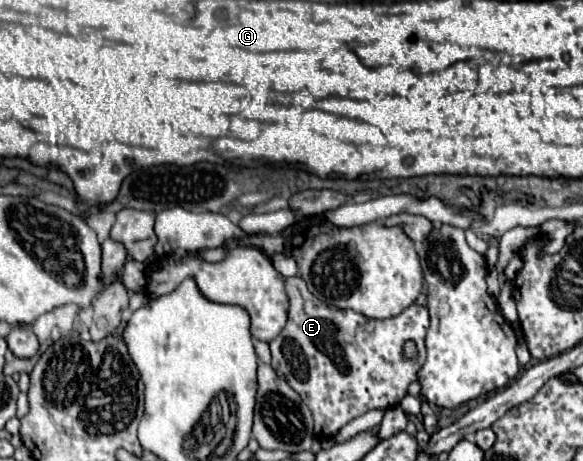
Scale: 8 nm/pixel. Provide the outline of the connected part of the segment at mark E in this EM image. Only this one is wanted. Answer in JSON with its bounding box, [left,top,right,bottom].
[269,276,429,440]

